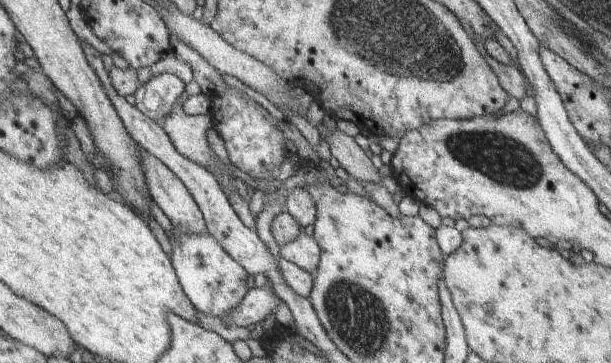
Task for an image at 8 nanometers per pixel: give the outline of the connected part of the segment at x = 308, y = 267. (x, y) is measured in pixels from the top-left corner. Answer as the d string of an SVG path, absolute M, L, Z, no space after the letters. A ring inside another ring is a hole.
M300 233L297 239L280 246L280 257L298 264L300 268L312 274L319 267L319 259L322 257L322 249L314 237L306 233Z

